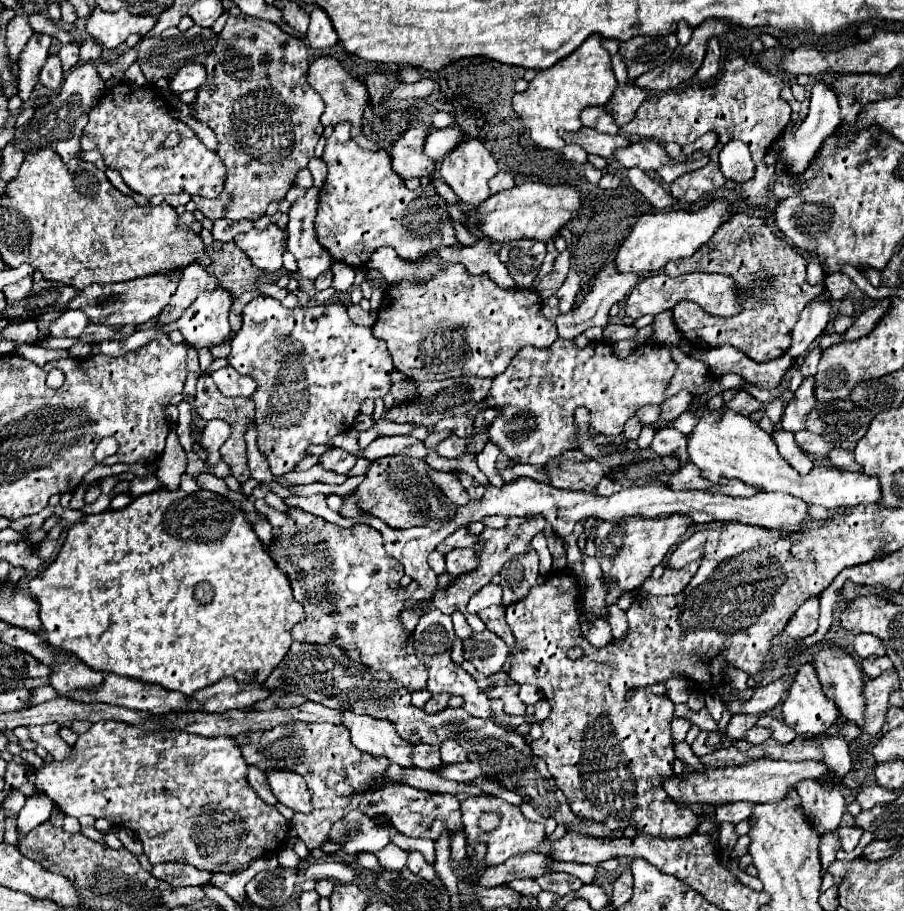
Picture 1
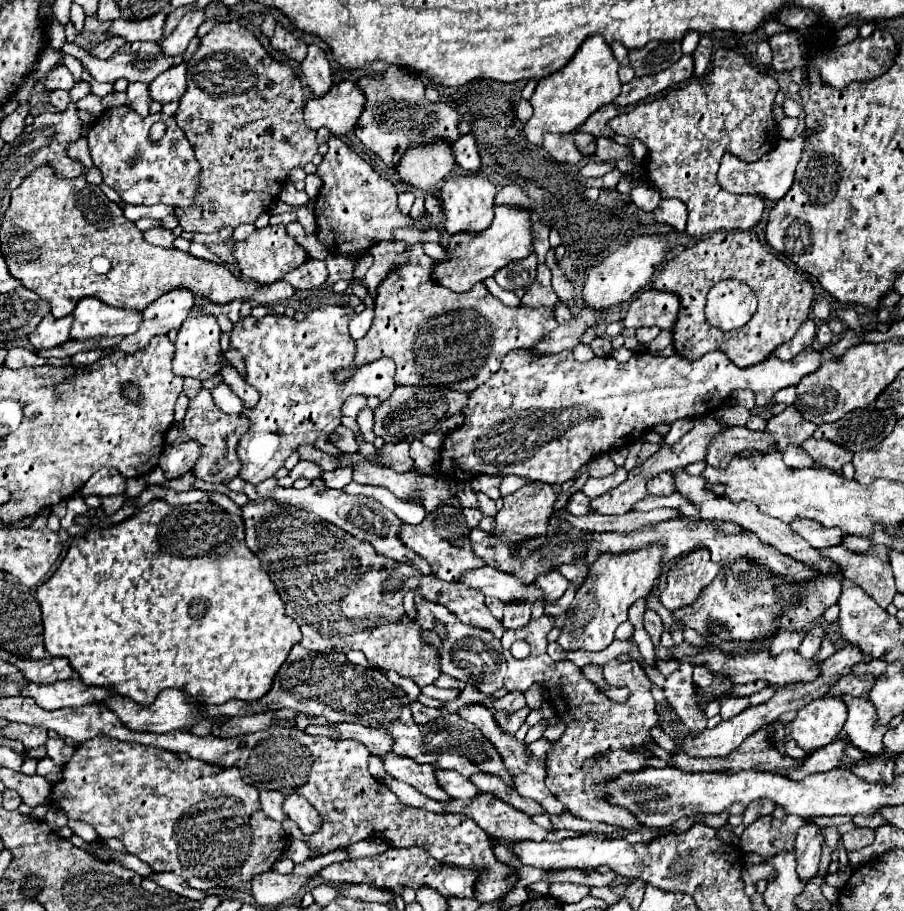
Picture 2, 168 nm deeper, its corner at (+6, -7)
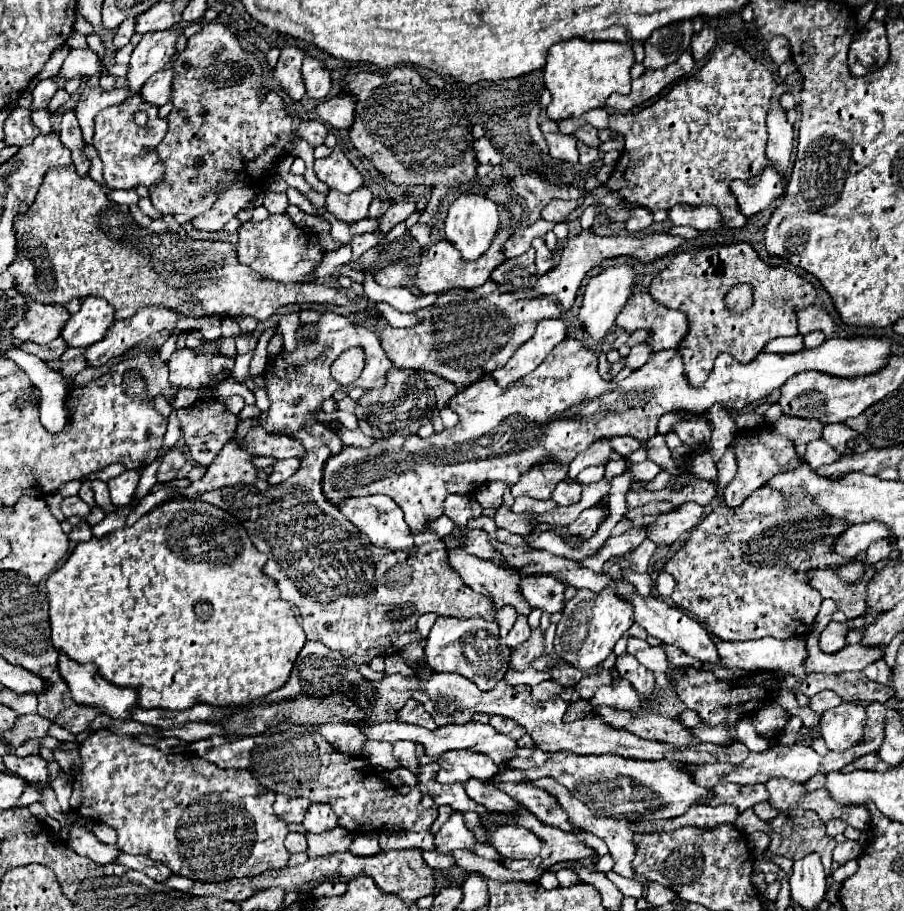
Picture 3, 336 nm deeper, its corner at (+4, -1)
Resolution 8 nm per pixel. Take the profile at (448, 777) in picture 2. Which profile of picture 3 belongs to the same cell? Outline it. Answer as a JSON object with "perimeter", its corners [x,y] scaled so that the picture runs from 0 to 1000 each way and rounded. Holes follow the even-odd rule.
{"perimeter":[[[532,856],[514,858],[514,867],[517,867],[521,878],[537,885],[543,894],[570,894],[576,887],[576,883],[570,876],[561,874],[552,865],[537,861]]]}

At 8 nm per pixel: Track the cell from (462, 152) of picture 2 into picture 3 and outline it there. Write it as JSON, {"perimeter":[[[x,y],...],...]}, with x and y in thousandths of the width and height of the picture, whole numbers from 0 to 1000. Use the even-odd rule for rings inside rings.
{"perimeter":[[[532,151],[532,154],[525,154],[525,167],[528,167],[528,176],[530,180],[554,180],[554,169],[552,165],[543,158],[543,154],[539,151]]]}

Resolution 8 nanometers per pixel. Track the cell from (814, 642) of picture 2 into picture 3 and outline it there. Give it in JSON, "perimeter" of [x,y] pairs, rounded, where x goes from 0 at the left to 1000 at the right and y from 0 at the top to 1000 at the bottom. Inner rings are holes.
{"perimeter":[[[919,683],[910,694],[908,694],[908,703],[906,703],[906,709],[910,716],[915,718],[924,718],[926,714],[935,711],[937,707],[937,696],[939,696],[939,685],[933,683]]]}

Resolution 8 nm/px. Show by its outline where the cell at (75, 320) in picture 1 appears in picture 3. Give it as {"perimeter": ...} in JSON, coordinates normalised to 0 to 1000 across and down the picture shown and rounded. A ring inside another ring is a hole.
{"perimeter":[[[28,325],[28,334],[28,349],[12,362],[12,367],[23,375],[32,373],[39,378],[52,378],[61,373],[79,347],[70,336],[45,334],[32,325]]]}

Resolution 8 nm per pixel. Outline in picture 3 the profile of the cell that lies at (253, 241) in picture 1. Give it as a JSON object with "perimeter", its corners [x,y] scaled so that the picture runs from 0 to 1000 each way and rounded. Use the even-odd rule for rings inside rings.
{"perimeter":[[[304,235],[291,244],[275,241],[264,250],[262,279],[269,290],[306,310],[342,310],[342,303],[355,290],[360,274],[348,257],[340,257],[326,248],[317,235]]]}

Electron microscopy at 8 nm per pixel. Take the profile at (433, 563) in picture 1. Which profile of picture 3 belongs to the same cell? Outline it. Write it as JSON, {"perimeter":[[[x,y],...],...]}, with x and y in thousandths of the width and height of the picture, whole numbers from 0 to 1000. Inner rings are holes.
{"perimeter":[[[404,544],[404,547],[386,547],[379,549],[375,560],[397,580],[397,584],[402,584],[404,588],[408,588],[408,593],[419,599],[419,602],[430,602],[430,604],[446,604],[446,606],[457,606],[459,597],[457,597],[457,586],[450,577],[450,573],[446,571],[446,560],[430,549],[428,544]]]}

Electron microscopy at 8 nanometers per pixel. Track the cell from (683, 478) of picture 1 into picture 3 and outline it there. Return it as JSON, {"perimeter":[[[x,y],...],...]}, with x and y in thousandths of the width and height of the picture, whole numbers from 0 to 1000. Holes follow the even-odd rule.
{"perimeter":[[[713,505],[713,507],[709,507],[709,509],[700,509],[700,520],[707,525],[707,527],[720,527],[720,525],[725,525],[727,523],[727,518],[731,516],[725,507],[720,507],[720,505]]]}

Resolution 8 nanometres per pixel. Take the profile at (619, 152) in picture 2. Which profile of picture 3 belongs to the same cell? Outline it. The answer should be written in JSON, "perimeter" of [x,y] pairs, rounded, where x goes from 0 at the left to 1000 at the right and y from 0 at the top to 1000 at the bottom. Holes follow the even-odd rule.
{"perimeter":[[[640,138],[640,143],[636,143],[634,149],[640,156],[645,156],[645,158],[649,158],[654,162],[663,162],[665,160],[665,154],[660,151],[660,143],[656,138]]]}

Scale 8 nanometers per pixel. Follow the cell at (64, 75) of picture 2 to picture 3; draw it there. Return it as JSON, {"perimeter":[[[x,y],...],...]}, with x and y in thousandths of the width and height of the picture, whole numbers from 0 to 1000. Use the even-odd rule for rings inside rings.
{"perimeter":[[[52,86],[52,88],[45,88],[41,92],[41,97],[37,99],[37,112],[34,112],[34,121],[50,121],[54,110],[59,108],[59,103],[63,101],[65,92],[61,86]]]}

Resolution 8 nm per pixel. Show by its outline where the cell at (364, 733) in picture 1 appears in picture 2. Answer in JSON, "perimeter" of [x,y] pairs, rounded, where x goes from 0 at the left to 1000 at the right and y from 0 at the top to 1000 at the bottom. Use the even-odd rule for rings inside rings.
{"perimeter":[[[435,823],[424,828],[421,834],[424,834],[424,841],[426,841],[428,850],[439,854],[441,858],[448,858],[448,861],[457,863],[459,867],[468,869],[470,874],[475,874],[479,878],[494,878],[497,876],[486,865],[486,861],[481,858],[481,843],[479,841],[461,839],[457,832],[439,830]]]}

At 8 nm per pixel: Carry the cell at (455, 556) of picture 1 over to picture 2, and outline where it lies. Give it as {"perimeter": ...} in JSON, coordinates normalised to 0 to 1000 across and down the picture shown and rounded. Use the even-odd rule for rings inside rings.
{"perimeter":[[[543,621],[523,623],[517,630],[512,628],[508,639],[519,643],[519,645],[532,648],[537,654],[552,656],[554,661],[570,661],[570,659],[592,661],[594,656],[601,656],[598,648],[592,645],[590,641],[579,641],[570,632],[552,628],[552,626],[543,623]]]}

